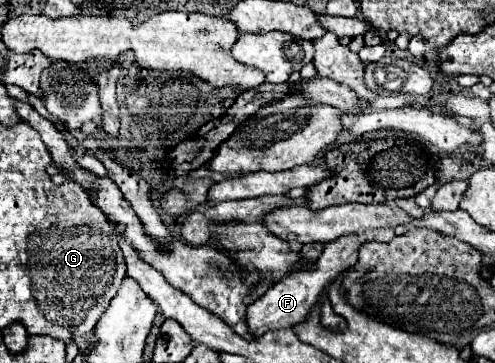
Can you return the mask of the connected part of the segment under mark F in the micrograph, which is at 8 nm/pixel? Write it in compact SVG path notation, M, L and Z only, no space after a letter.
M345 234L329 244L325 244L323 254L319 256L317 264L311 266L311 270L297 270L289 276L285 276L281 282L273 284L263 298L255 300L249 308L247 308L247 326L249 332L253 336L261 336L269 330L281 330L281 328L291 328L299 322L303 322L303 318L309 316L309 312L313 310L313 306L317 304L317 298L323 294L325 286L329 286L341 272L345 272L347 268L357 264L357 252L361 248L359 236L357 234Z

